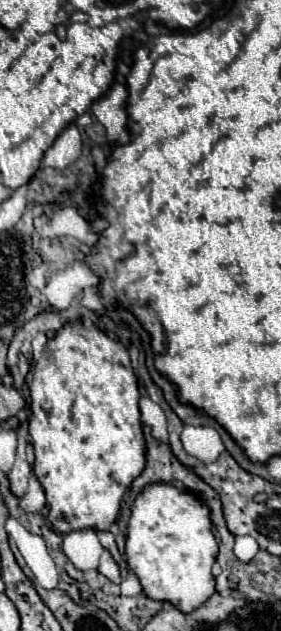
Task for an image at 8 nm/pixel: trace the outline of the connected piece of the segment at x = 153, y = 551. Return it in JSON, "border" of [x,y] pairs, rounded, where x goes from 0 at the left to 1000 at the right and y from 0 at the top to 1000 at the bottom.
{"border":[[[619,767],[520,770],[470,799],[448,849],[448,894],[541,951],[605,954],[641,970],[712,964],[762,941],[754,894],[776,878],[740,805],[690,783]]]}

